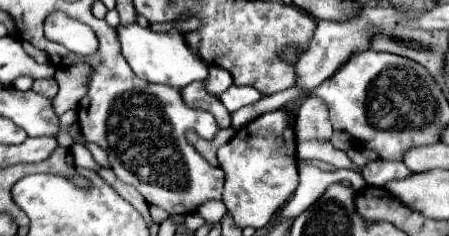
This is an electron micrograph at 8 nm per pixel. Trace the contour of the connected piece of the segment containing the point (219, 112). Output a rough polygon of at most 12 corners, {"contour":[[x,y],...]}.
{"contour":[[202,82],[182,90],[190,108],[208,110],[220,128],[230,128],[222,102],[202,92]]}

